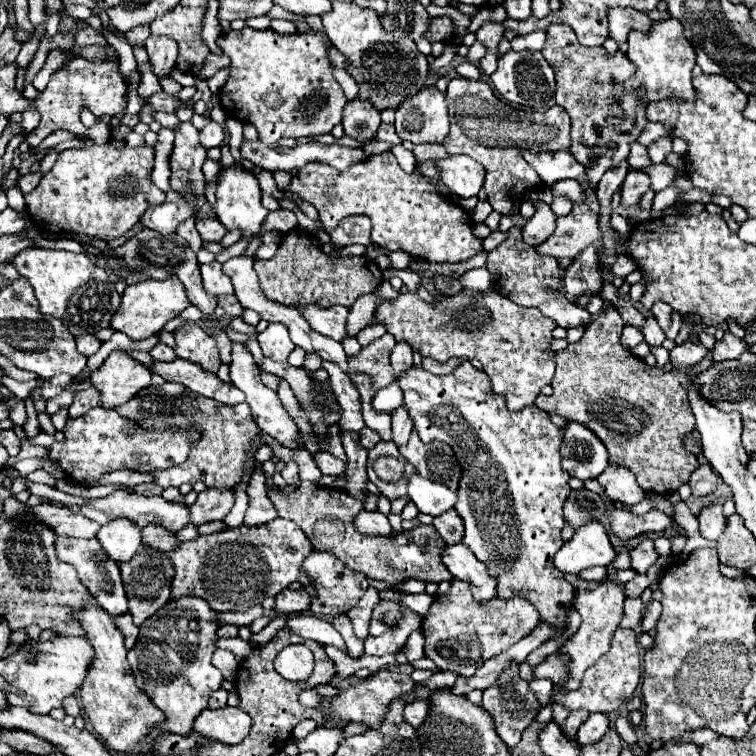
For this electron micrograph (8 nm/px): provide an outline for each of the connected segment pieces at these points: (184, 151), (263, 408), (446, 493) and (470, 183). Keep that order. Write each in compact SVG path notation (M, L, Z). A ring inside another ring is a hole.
M179 122L179 126L175 128L175 146L171 154L171 188L175 188L177 192L191 190L193 194L199 196L199 204L205 202L205 178L201 172L205 160L207 160L207 150L199 140L199 130L191 122Z
M233 342L233 350L231 350L231 366L229 366L229 368L231 368L231 382L233 382L239 390L245 392L245 396L247 396L245 402L249 404L251 414L253 414L257 426L261 428L261 432L273 436L273 438L275 438L279 444L283 444L283 446L299 448L297 442L295 442L295 438L297 438L297 434L299 434L295 422L293 422L291 416L287 414L287 410L283 408L281 400L277 398L277 392L273 392L271 388L267 388L267 386L261 382L261 378L259 378L261 370L259 370L259 366L255 364L253 354L249 352L249 348L247 348L245 342Z
M419 474L409 478L409 498L415 502L419 512L439 516L455 508L457 494L439 482L431 482Z
M461 154L449 156L437 160L435 166L441 182L449 188L449 192L461 198L479 194L485 180L485 168L471 156L461 156Z

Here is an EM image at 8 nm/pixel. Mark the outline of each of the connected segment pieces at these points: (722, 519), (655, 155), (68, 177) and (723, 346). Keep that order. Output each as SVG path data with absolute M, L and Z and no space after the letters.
M713 504L701 510L699 514L699 524L701 524L701 536L709 540L717 540L723 528L727 526L727 516L723 514L721 504Z
M659 138L659 140L655 140L655 142L651 142L651 144L647 146L647 150L649 150L651 160L655 160L653 164L659 164L659 162L663 162L665 156L671 152L671 138Z
M87 146L63 150L51 168L39 182L39 186L23 194L31 222L49 234L83 232L95 238L113 240L129 232L151 206L165 200L163 190L151 182L155 148L153 146Z
M725 332L723 338L715 342L713 356L715 356L717 362L721 362L721 360L739 360L739 356L743 352L749 352L749 350L751 350L751 346L745 340L733 336L731 332Z

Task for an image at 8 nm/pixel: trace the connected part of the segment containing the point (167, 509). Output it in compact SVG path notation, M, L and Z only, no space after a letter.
M123 490L113 492L113 494L105 496L105 498L89 500L87 504L83 504L79 508L79 512L83 516L87 516L89 520L95 520L97 524L107 524L109 520L119 518L119 516L125 516L125 518L137 522L139 526L147 526L149 522L155 522L155 524L161 524L161 526L171 528L171 530L181 530L185 524L189 524L189 514L187 514L187 506L185 504L167 502L161 496L151 496L151 498L149 496L129 496Z

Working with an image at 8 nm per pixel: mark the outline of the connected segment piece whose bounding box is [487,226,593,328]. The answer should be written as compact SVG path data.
M513 226L509 230L509 238L505 242L501 242L495 250L489 252L489 260L487 260L487 270L491 272L493 278L493 288L507 296L509 300L513 300L519 306L533 306L539 308L545 316L553 318L561 328L575 328L575 326L585 326L591 324L593 316L585 310L575 306L573 302L569 302L563 294L551 296L545 292L545 288L559 288L559 278L561 278L561 268L557 264L555 258L551 256L541 256L535 248L531 248L529 244L523 242L521 238L521 228Z

